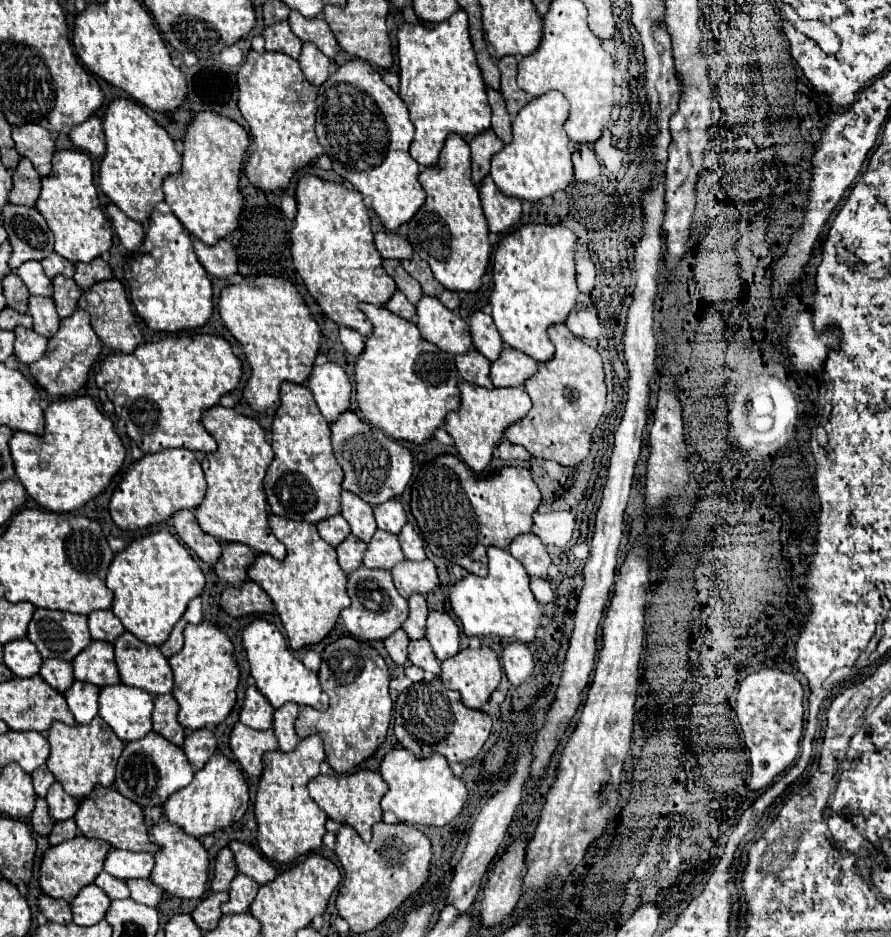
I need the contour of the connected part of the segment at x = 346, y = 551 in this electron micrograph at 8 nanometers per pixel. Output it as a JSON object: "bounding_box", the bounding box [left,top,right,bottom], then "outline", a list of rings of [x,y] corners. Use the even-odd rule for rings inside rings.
{"bounding_box":[336,535,368,575],"outline":[[[350,535],[344,543],[340,543],[336,547],[338,563],[346,575],[350,575],[352,571],[356,571],[356,567],[362,565],[362,557],[364,557],[366,549],[368,549],[368,545],[364,541],[356,539],[354,535]]]}

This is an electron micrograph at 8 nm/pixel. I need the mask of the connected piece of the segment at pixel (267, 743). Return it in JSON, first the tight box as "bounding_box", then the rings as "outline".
{"bounding_box":[230,723,276,777],"outline":[[[236,723],[230,735],[230,749],[236,755],[240,767],[250,777],[262,775],[262,757],[266,751],[276,751],[276,735],[272,729],[268,731],[256,731],[242,723]]]}

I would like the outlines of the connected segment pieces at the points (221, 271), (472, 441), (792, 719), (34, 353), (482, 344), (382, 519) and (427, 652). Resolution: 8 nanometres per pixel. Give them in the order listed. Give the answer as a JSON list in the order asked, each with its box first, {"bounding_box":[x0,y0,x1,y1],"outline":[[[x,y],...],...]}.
[{"bounding_box":[192,237,238,277],"outline":[[[192,237],[192,241],[194,241],[194,249],[200,263],[212,277],[230,277],[238,273],[236,251],[226,239],[218,241],[218,245],[214,247],[204,245],[202,241],[196,241],[196,237]]]},{"bounding_box":[446,383,532,473],"outline":[[[460,383],[460,391],[462,391],[462,407],[460,407],[460,411],[448,413],[446,431],[452,435],[462,461],[474,473],[482,473],[490,465],[494,447],[498,447],[498,443],[502,441],[504,431],[512,423],[516,423],[516,421],[524,419],[524,415],[528,415],[528,411],[532,409],[532,401],[522,387],[484,389],[484,387],[472,385],[472,383]]]},{"bounding_box":[736,669,804,791],"outline":[[[762,669],[748,675],[738,691],[736,711],[744,731],[744,741],[750,753],[750,791],[768,789],[774,779],[784,773],[798,757],[802,739],[802,715],[804,715],[804,689],[794,675],[778,669]]]},{"bounding_box":[14,327,48,363],"outline":[[[16,327],[16,343],[14,343],[14,355],[22,363],[34,363],[36,359],[44,357],[44,351],[48,349],[48,339],[38,335],[32,329]]]},{"bounding_box":[470,311,504,361],"outline":[[[478,311],[470,317],[470,333],[472,333],[472,341],[474,347],[490,361],[496,361],[500,357],[500,351],[504,347],[502,337],[492,321],[490,315]]]},{"bounding_box":[374,499,406,535],"outline":[[[390,499],[382,505],[374,507],[374,517],[378,523],[378,529],[398,535],[400,529],[406,525],[406,511],[398,499]]]},{"bounding_box":[408,639,440,675],"outline":[[[426,639],[420,641],[410,641],[408,645],[408,661],[414,663],[416,667],[430,671],[434,675],[440,675],[440,661],[436,659],[430,643]]]}]

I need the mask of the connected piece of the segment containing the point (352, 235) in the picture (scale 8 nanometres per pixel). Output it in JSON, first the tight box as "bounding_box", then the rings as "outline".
{"bounding_box":[290,173,396,337],"outline":[[[308,173],[298,181],[296,203],[298,215],[290,241],[298,275],[334,323],[368,337],[372,333],[372,323],[358,305],[386,305],[388,297],[396,291],[396,283],[392,283],[392,277],[382,267],[382,257],[374,245],[370,215],[362,195],[340,183],[326,183]]]}

